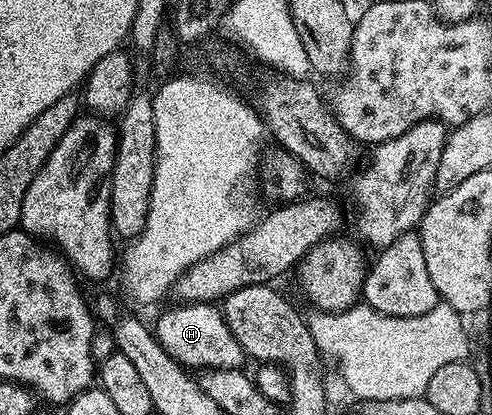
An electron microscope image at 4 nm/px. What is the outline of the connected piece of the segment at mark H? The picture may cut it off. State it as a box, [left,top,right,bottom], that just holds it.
[153,303,245,369]

